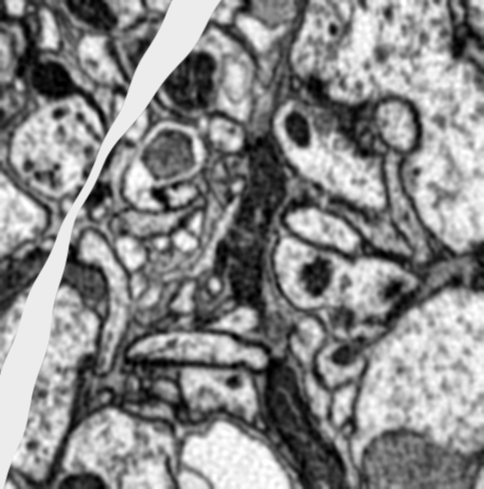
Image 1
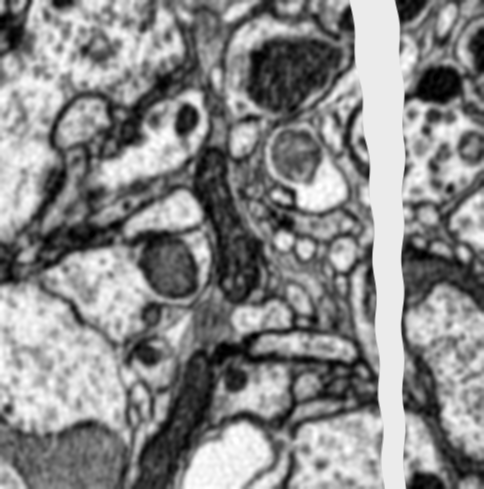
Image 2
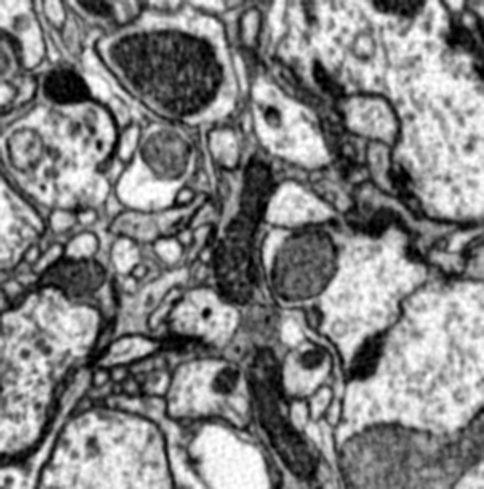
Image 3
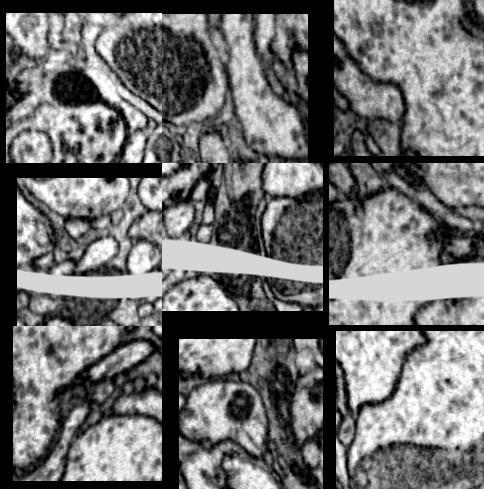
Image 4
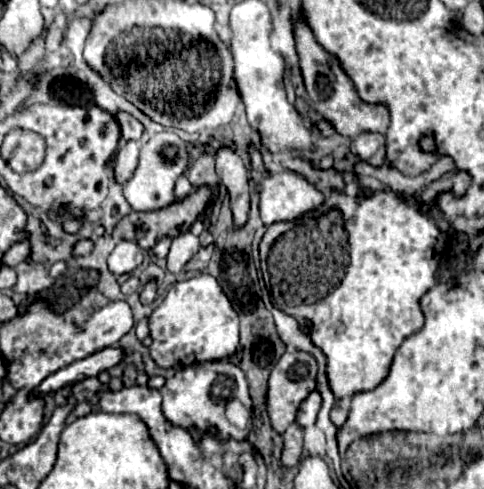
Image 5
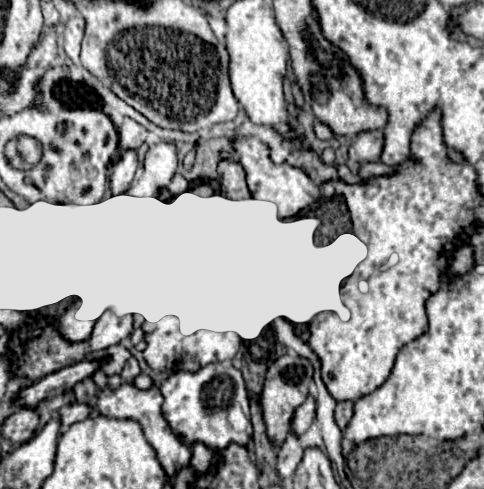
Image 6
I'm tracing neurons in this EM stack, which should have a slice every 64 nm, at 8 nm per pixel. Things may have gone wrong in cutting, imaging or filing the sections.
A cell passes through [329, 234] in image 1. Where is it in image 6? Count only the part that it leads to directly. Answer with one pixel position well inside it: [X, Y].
[279, 191]

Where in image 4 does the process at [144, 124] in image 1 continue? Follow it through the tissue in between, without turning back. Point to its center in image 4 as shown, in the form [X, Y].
[133, 153]

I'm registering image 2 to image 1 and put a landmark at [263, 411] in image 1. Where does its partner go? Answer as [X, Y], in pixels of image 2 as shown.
[206, 408]

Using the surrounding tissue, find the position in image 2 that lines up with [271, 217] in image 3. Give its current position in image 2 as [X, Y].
[201, 218]

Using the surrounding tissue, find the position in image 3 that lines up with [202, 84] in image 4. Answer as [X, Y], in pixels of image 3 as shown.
[215, 87]

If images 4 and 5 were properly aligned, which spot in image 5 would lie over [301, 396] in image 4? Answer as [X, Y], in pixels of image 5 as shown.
[286, 371]

